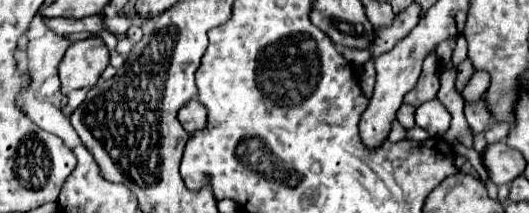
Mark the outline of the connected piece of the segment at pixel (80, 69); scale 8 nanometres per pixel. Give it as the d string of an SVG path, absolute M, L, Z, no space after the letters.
M87 37L71 43L59 63L61 93L67 95L73 89L91 89L107 65L109 49L101 37Z

